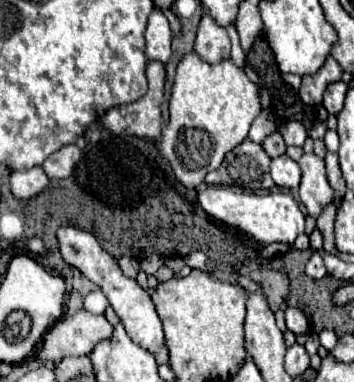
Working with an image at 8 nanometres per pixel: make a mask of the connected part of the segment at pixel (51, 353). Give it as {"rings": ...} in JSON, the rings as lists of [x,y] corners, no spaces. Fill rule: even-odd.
{"rings":[[[76,312],[72,318],[60,318],[44,336],[38,358],[58,362],[64,356],[82,356],[92,352],[100,340],[112,336],[112,324],[104,314]]]}

